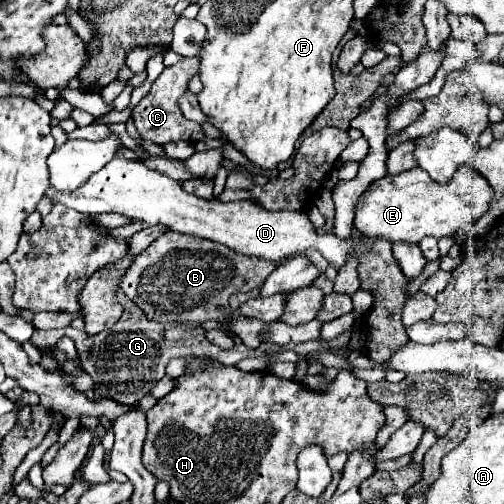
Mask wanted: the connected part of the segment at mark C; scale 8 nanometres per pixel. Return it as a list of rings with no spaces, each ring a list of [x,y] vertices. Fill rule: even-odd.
[[[185,57],[175,65],[169,65],[163,69],[163,73],[155,79],[151,91],[139,101],[139,105],[133,109],[133,121],[135,127],[139,131],[139,135],[147,141],[153,141],[157,145],[165,145],[169,141],[199,141],[203,139],[203,131],[201,125],[189,121],[183,117],[181,109],[179,109],[179,97],[187,91],[187,83],[193,79],[193,75],[199,73],[199,57]]]

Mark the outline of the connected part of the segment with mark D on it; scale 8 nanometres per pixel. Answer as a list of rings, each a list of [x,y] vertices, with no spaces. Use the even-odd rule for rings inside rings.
[[[115,155],[103,169],[93,173],[79,189],[71,193],[59,193],[49,187],[45,195],[85,215],[113,211],[129,219],[145,221],[149,225],[163,223],[171,231],[223,243],[237,253],[243,253],[249,257],[261,257],[277,263],[287,257],[301,255],[309,249],[315,249],[329,261],[329,265],[333,265],[339,271],[349,257],[359,259],[361,253],[367,253],[371,249],[371,243],[365,239],[355,239],[355,237],[339,239],[331,231],[317,233],[317,229],[313,227],[305,211],[273,213],[251,201],[221,203],[215,199],[195,197],[183,191],[181,183],[173,181],[171,177],[165,177],[163,173],[157,173],[155,169],[141,165],[141,161],[129,161],[127,157],[121,157],[121,155]]]

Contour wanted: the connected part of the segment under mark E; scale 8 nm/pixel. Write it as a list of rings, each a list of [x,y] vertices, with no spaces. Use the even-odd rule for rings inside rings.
[[[471,163],[461,165],[447,185],[433,183],[423,169],[415,167],[373,181],[355,205],[353,225],[365,237],[381,237],[391,243],[419,243],[427,235],[441,239],[479,219],[489,209],[491,197],[493,189]]]

